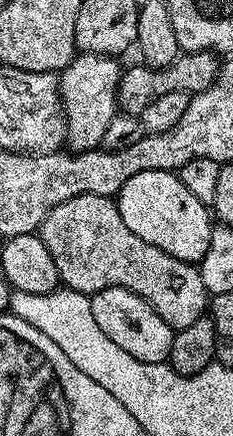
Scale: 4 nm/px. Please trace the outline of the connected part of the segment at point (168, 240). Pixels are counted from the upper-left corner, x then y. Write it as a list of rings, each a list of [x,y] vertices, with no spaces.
[[[144,170],[144,174],[135,174],[124,182],[116,203],[120,218],[124,218],[124,226],[128,226],[136,238],[144,238],[144,242],[164,250],[164,254],[172,254],[172,258],[180,258],[184,263],[193,265],[208,254],[215,229],[212,213],[207,205],[200,202],[200,198],[195,198],[184,187],[184,182],[180,182],[174,172]]]

